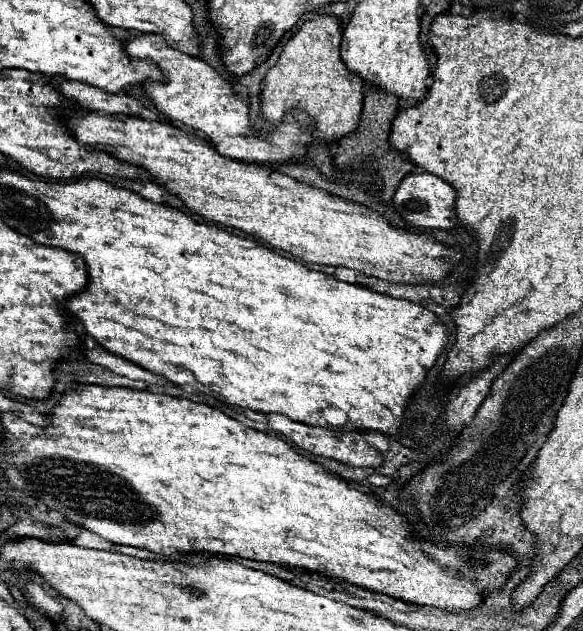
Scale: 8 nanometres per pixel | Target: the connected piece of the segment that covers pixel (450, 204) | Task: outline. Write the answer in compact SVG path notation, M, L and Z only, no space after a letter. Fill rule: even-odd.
M407 174L395 194L393 194L393 206L395 212L411 226L411 228L443 228L449 230L457 224L457 214L455 214L455 190L443 182L441 178L433 174Z

